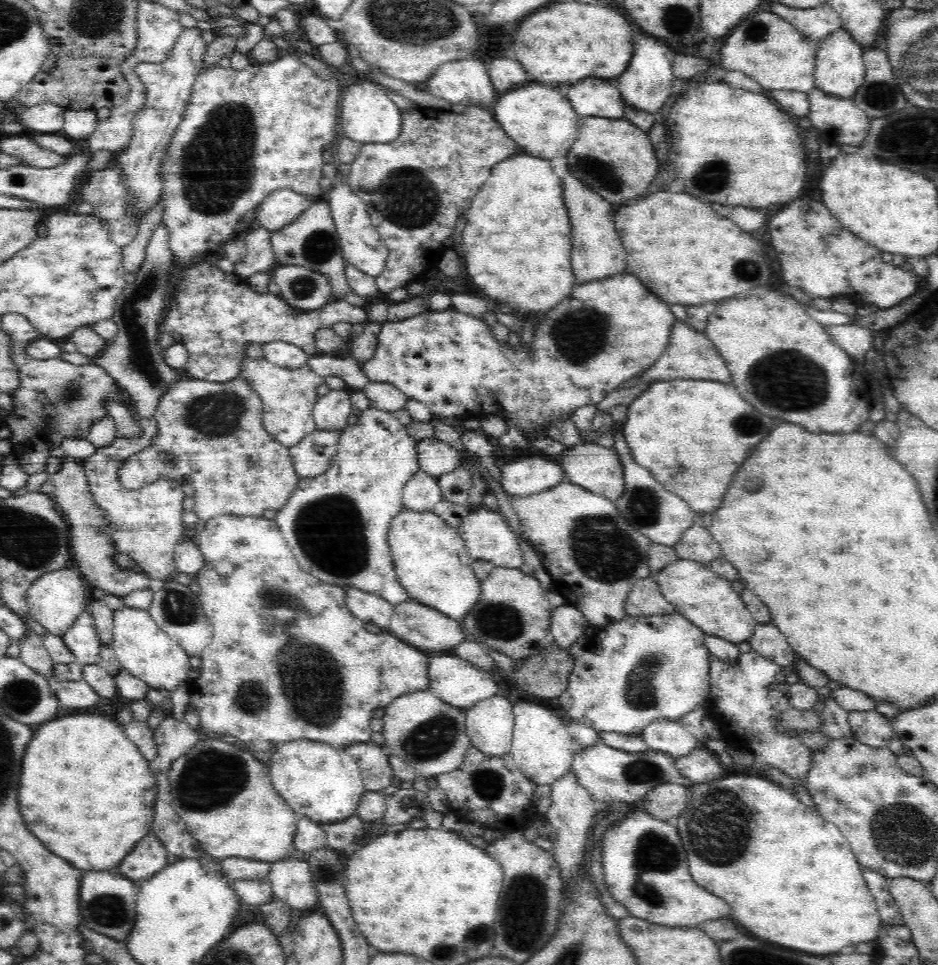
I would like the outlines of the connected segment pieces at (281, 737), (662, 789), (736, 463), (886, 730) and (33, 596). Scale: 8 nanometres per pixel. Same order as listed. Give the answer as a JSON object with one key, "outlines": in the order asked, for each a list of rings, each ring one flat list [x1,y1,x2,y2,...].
{"outlines":[[[220,515,207,520,206,526,202,532,193,535,195,545,202,551,204,557,204,566,198,570,194,576,200,586,199,599,203,604,204,614,208,617,213,628,213,635,210,644,204,648,199,654,201,660,200,676,198,679,191,682,190,700,191,704,195,704,196,712,199,714,200,725,197,729,184,728,182,732,178,730,184,724,170,724,170,722,162,722,158,730,152,730,147,722,132,721,126,723,121,729,126,733,126,736,141,750,141,753,149,761,149,767,152,769,152,774,156,779,158,787,158,802,156,802,156,814,154,814,154,824,152,824,152,834,162,841,164,848,172,854,182,859,204,858,204,850,200,848,199,840,196,840,188,832,187,826,178,814,172,808,172,796,170,796,169,774,174,764,174,760,178,760,180,756,186,754,190,748,194,748,194,744,202,738,210,736,234,736,240,742,244,742,245,749,252,752,271,752,273,753,281,744,295,740,317,740,328,743,334,747,347,747,354,743,363,743,373,740,375,734,370,729,370,720,374,716,376,708,387,707,395,698,404,696,405,694,421,691,429,688,431,680,428,678,428,665,431,659,431,654,414,648,400,640,396,635,387,630,381,633,370,633,364,629,364,622,356,618,347,607,346,591,343,588,338,588,332,584,326,584,322,580,318,580,311,573,300,568,298,561,292,556,290,547,286,543,286,539,282,538,282,532,276,525,273,517,265,515,257,516,236,516,236,515]],[[665,782,646,792,642,808,654,818,666,821,677,817,686,808,688,797,688,786,677,782]],[[672,379,655,381,628,407,628,418,623,422,623,435,633,460,648,468,666,490,683,498,696,512,710,513,722,504,722,498,730,486,732,476,746,460,750,450,768,436,774,422,756,412,732,384,704,379]],[[848,711,851,734,862,744,872,748,884,748,894,736,891,719,871,711]],[[73,568,47,572,39,576,28,589,26,600,31,616,50,633,62,635,75,622,76,618,87,610,86,582,77,570]]]}

